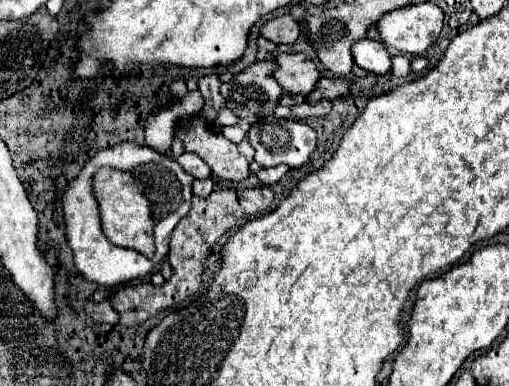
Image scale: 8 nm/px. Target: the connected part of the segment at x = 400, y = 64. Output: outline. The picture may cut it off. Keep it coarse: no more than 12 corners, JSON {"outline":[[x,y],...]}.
{"outline":[[392,55],[392,73],[406,77],[410,73],[410,59]]}

